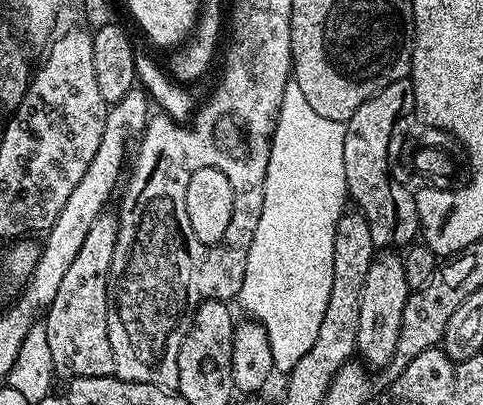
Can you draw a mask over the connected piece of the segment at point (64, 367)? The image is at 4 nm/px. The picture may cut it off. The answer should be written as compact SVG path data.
M104 213L93 221L73 265L69 265L57 297L47 306L45 326L49 337L49 353L53 353L56 376L114 375L113 345L109 345L107 320L107 274L117 245L119 220L114 214Z

